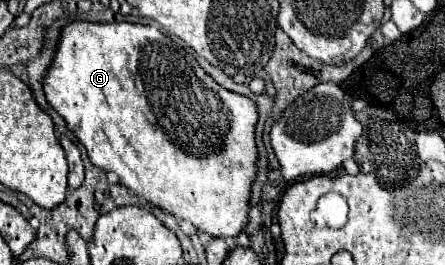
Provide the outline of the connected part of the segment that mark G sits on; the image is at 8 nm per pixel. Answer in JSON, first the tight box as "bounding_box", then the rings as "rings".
{"bounding_box":[44,20,258,238],"rings":[[[72,20],[60,30],[60,40],[52,58],[52,64],[46,70],[44,76],[44,94],[48,104],[66,120],[68,130],[78,138],[80,144],[84,144],[92,164],[106,172],[116,172],[120,178],[120,184],[134,190],[138,198],[146,200],[150,206],[156,206],[176,218],[184,218],[192,222],[198,230],[208,232],[210,236],[218,238],[234,238],[240,230],[246,226],[248,210],[250,210],[250,184],[256,176],[256,142],[254,142],[254,126],[258,120],[256,104],[240,94],[234,94],[226,88],[222,88],[218,82],[214,82],[196,62],[194,54],[180,48],[172,38],[162,34],[156,26],[144,26],[144,24],[132,24],[132,22],[84,22],[84,20]]]}

